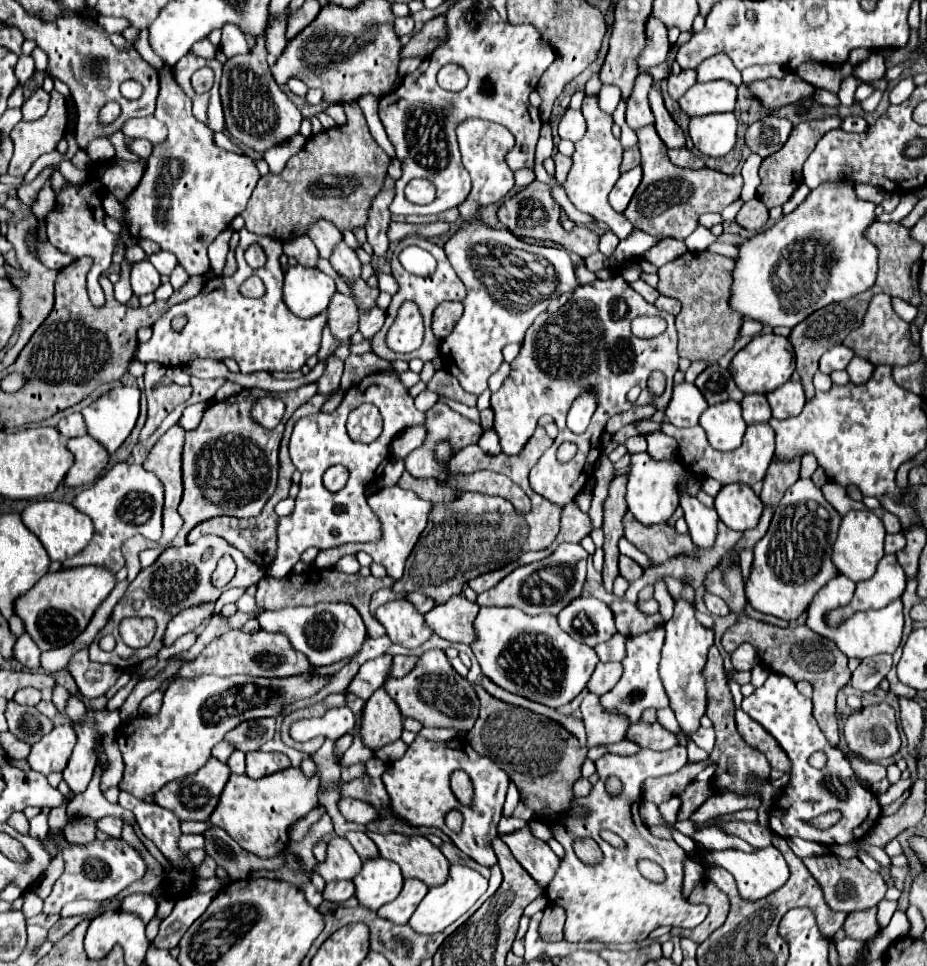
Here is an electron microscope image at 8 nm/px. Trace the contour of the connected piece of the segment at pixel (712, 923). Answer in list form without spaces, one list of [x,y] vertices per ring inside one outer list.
[[[702,881],[690,895],[690,901],[696,901],[696,903],[706,903],[710,907],[710,913],[708,917],[696,925],[692,929],[692,935],[690,939],[696,941],[696,943],[702,943],[704,939],[708,939],[724,921],[726,921],[726,915],[730,911],[730,903],[728,903],[728,897],[726,893],[722,893],[714,883],[710,881]]]

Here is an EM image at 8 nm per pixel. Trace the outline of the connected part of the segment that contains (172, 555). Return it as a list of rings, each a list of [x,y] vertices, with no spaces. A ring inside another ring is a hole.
[[[206,535],[204,539],[200,539],[198,543],[192,543],[192,545],[184,545],[184,547],[170,547],[166,549],[150,567],[142,569],[138,573],[138,577],[128,585],[128,591],[124,593],[122,601],[114,607],[112,615],[110,615],[110,621],[108,625],[98,633],[98,637],[92,641],[90,645],[90,659],[96,661],[96,663],[110,663],[122,671],[126,669],[132,669],[136,667],[138,663],[142,663],[144,659],[152,657],[158,653],[158,649],[164,647],[164,631],[166,631],[166,625],[168,621],[178,615],[182,609],[186,607],[192,607],[192,605],[198,605],[202,601],[216,601],[224,589],[218,589],[212,585],[212,573],[220,561],[220,557],[224,553],[230,553],[236,561],[236,575],[234,579],[228,583],[228,587],[250,587],[254,583],[258,583],[264,575],[266,575],[266,569],[248,561],[246,555],[242,551],[238,551],[234,545],[230,545],[228,541],[220,539],[220,537],[214,537],[214,535]],[[206,549],[214,549],[214,555],[208,559],[208,561],[202,561],[202,553]],[[124,617],[152,617],[156,621],[156,637],[150,641],[150,645],[146,647],[140,647],[140,649],[132,649],[128,647],[122,637],[118,635],[118,623],[124,619]],[[104,635],[114,635],[116,639],[116,649],[112,653],[106,653],[98,647],[98,641],[104,637]]]

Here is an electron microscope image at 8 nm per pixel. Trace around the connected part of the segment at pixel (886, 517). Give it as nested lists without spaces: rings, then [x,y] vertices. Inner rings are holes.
[[[880,507],[880,509],[876,509],[876,515],[882,519],[882,523],[886,527],[886,533],[900,533],[902,531],[902,523],[894,513]]]

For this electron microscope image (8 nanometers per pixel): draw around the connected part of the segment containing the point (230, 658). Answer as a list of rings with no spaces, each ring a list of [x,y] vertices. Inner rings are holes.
[[[258,629],[256,633],[244,633],[244,631],[228,631],[220,635],[216,641],[212,641],[196,659],[184,659],[182,667],[178,669],[178,677],[192,679],[196,675],[256,675],[256,677],[288,677],[298,675],[310,669],[310,663],[304,653],[296,651],[290,643],[290,639],[284,633],[270,633],[264,629]]]

